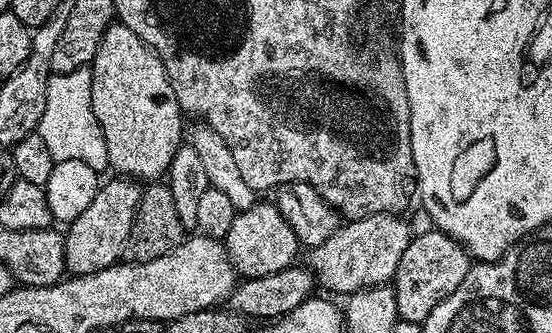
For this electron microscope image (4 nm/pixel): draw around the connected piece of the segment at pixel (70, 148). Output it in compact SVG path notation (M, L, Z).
M89 68L51 75L44 115L40 115L36 132L40 139L44 139L55 162L80 159L80 163L88 163L88 167L99 171L109 166L108 143L104 143L104 131L100 131L96 111L92 111L92 75Z

